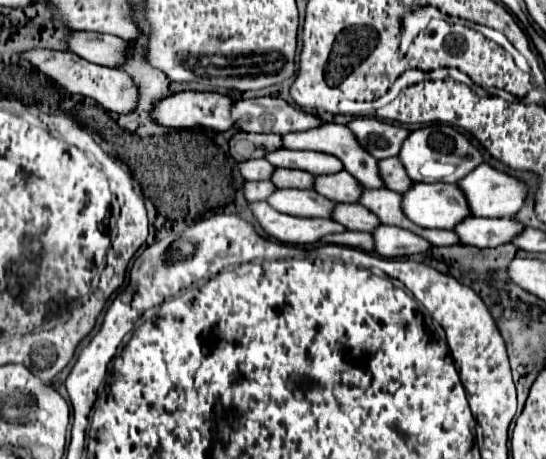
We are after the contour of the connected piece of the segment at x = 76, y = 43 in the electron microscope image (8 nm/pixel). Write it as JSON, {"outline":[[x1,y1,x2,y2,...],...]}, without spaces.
{"outline":[[73,31,65,39,67,51,75,53,91,63,115,67,125,61,125,49,127,41,115,35,103,35,103,33,91,33,91,31]]}

